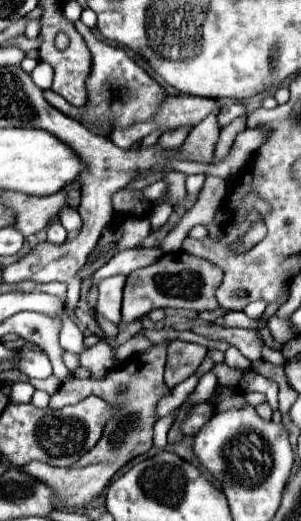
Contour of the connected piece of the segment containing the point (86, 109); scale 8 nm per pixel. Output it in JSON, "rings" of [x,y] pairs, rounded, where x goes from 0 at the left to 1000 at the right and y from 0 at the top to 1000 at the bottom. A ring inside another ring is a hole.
{"rings":[[[252,40],[246,44],[252,60],[272,67],[286,90],[299,94],[306,102],[306,140],[299,140],[299,152],[292,152],[292,179],[299,179],[299,190],[279,205],[239,205],[233,198],[219,198],[193,179],[179,175],[146,175],[146,186],[166,202],[179,202],[186,209],[199,209],[206,217],[246,225],[246,228],[286,228],[286,232],[306,232],[306,236],[326,236],[326,240],[365,240],[365,244],[419,244],[419,240],[439,240],[452,232],[485,232],[512,221],[512,213],[525,213],[525,205],[538,202],[545,186],[558,182],[478,132],[465,132],[425,106],[419,98],[392,94],[392,90],[365,90],[352,86],[346,79],[319,75],[312,63],[272,44],[272,40]]]}

